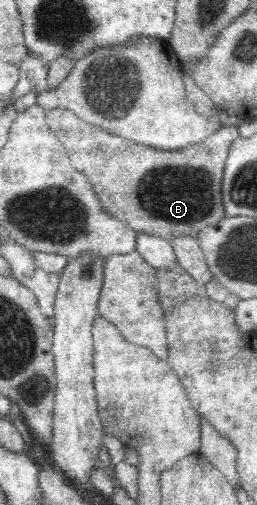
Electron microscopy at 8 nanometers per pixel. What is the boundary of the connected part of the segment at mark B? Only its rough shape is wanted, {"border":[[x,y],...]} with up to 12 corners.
{"border":[[45,112],[102,209],[171,242],[225,217],[237,125],[154,150]]}

